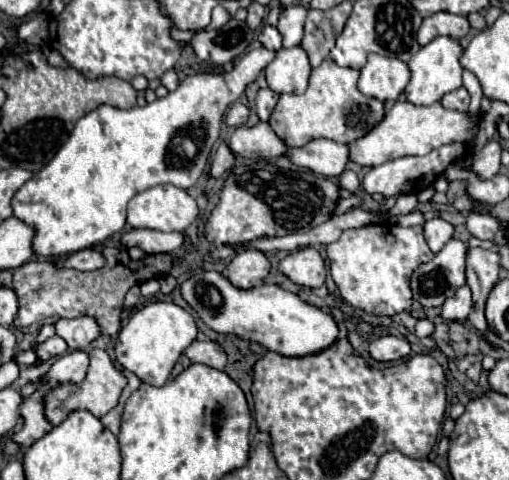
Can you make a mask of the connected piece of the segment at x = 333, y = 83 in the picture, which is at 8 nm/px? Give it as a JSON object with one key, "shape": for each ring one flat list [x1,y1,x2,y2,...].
{"shape":[[324,60,312,70,304,94,280,94,268,124,286,146,304,146,316,138,330,138,342,144,358,140,384,118,384,104,376,98,364,96,356,88,358,76,360,72,354,68,342,68,334,60]]}

